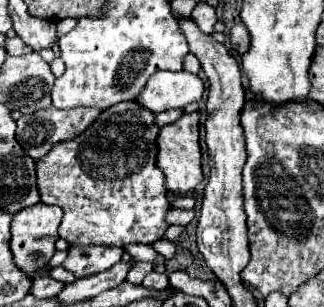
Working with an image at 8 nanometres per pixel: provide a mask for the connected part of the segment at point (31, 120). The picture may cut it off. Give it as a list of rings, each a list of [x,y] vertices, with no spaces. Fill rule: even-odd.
[[[50,105],[48,109],[40,109],[32,115],[22,115],[16,123],[16,139],[22,143],[24,151],[32,157],[32,159],[40,159],[44,157],[54,145],[70,141],[74,137],[78,137],[80,133],[84,133],[98,117],[98,109],[92,107],[74,107],[74,109],[56,109],[54,105]]]

